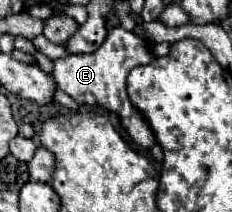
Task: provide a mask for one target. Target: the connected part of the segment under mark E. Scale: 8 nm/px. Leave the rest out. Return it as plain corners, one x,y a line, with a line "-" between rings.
121,26
114,27
108,31
106,41
90,55
68,55
64,59
54,59
52,77
56,85
68,93
76,103
80,105
102,105
110,111
116,111
122,119
122,125
126,127
128,135
140,145
150,149
156,141
148,127
148,123
142,119
142,115
132,109
130,99
126,95
126,77
132,67
146,65
154,59
152,45
146,43
142,37
134,35
132,31
122,29

